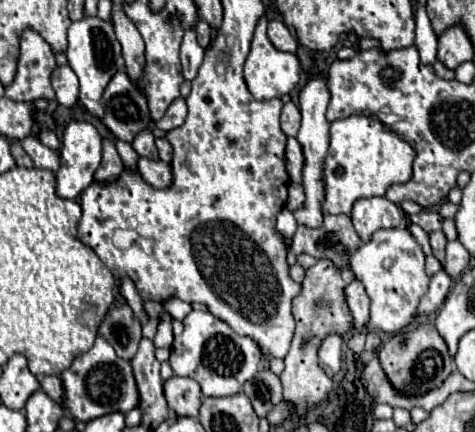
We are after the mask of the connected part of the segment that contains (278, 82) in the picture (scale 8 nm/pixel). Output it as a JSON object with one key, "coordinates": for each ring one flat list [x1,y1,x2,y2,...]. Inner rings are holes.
{"coordinates":[[261,16,251,40,251,52,245,62,245,82,249,86,249,92,257,100,269,100,269,98,281,98,283,94,289,94,301,80,301,62,291,52,277,50,269,38,267,38,267,16]]}

